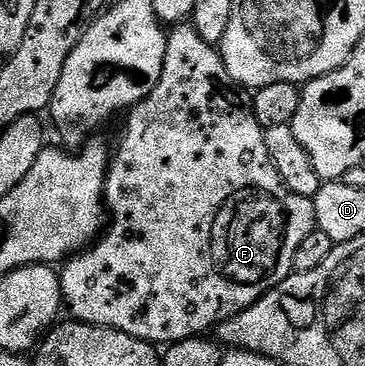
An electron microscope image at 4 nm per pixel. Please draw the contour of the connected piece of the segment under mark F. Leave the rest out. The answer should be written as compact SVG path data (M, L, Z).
M178 24L169 31L164 52L164 72L160 72L156 88L152 88L148 97L129 111L128 117L130 119L126 122L122 143L115 154L113 151L106 171L104 206L108 211L108 225L96 244L75 253L61 267L62 301L68 314L70 310L71 319L128 332L128 336L136 336L145 342L169 344L196 338L213 331L232 316L244 312L263 294L290 277L294 268L296 247L304 241L304 236L308 236L308 232L316 228L314 199L296 196L296 192L292 192L286 187L284 180L280 180L280 172L276 172L276 164L272 164L272 156L268 156L268 148L264 144L266 132L254 115L251 91L243 88L236 80L232 80L232 76L228 76L228 68L221 53L204 40L200 40L193 25Z

